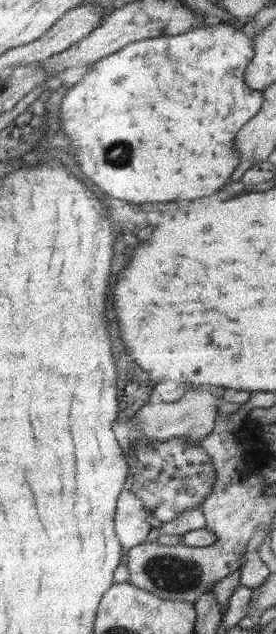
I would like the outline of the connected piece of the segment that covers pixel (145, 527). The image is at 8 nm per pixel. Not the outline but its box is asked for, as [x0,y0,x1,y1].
[117,488,153,550]

